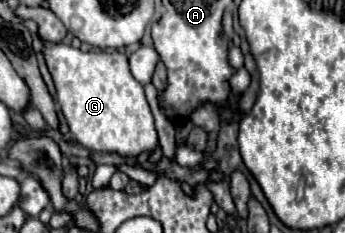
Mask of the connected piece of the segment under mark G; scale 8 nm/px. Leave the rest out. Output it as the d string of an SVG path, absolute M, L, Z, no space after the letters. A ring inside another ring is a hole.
M32 34L32 39L34 51L46 56L56 86L56 100L74 140L96 152L118 152L124 156L138 156L158 146L144 86L130 74L124 52L84 52L62 42L47 47L37 34Z

